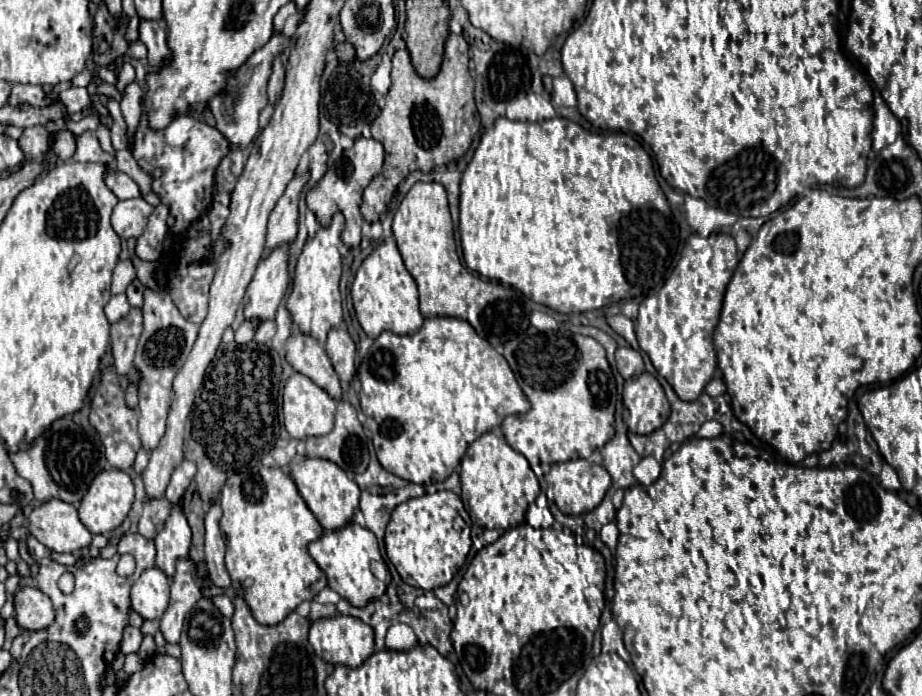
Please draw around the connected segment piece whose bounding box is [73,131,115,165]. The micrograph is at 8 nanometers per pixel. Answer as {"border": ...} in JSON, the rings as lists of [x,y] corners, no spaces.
{"border":[[[85,131],[83,135],[79,135],[77,139],[77,151],[75,151],[75,161],[93,161],[93,163],[107,163],[107,165],[113,165],[115,159],[113,155],[105,153],[101,147],[99,147],[99,141],[97,141],[97,135],[95,131]]]}

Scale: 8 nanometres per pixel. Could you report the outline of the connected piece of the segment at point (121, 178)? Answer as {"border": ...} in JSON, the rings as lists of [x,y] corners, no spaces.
{"border":[[[117,169],[105,177],[105,183],[119,199],[131,199],[131,197],[139,197],[141,195],[137,183],[131,177],[127,177],[125,173],[117,171]]]}

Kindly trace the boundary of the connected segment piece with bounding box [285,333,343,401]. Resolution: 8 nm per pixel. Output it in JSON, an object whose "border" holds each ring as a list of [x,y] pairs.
{"border":[[[297,333],[291,335],[285,343],[285,359],[293,365],[293,369],[305,377],[309,377],[315,385],[329,393],[335,401],[343,397],[341,381],[317,339]]]}

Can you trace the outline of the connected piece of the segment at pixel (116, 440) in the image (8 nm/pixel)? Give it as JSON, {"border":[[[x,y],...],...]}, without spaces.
{"border":[[[111,349],[101,359],[101,381],[99,381],[99,385],[95,389],[95,395],[91,399],[89,423],[101,435],[101,441],[105,445],[105,457],[107,457],[109,465],[115,467],[115,469],[129,469],[129,467],[133,467],[135,455],[137,455],[137,451],[141,447],[141,439],[139,439],[139,433],[137,433],[137,409],[131,409],[125,403],[125,391],[119,385]]]}

